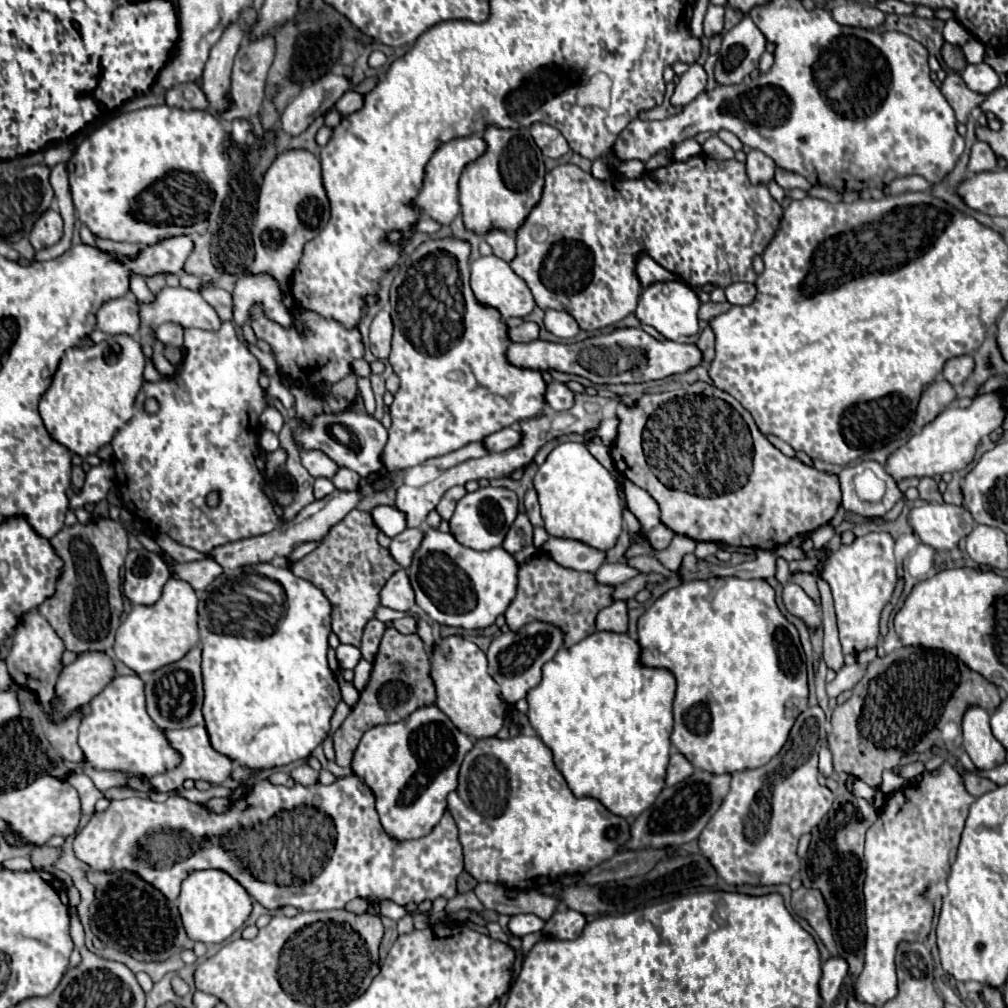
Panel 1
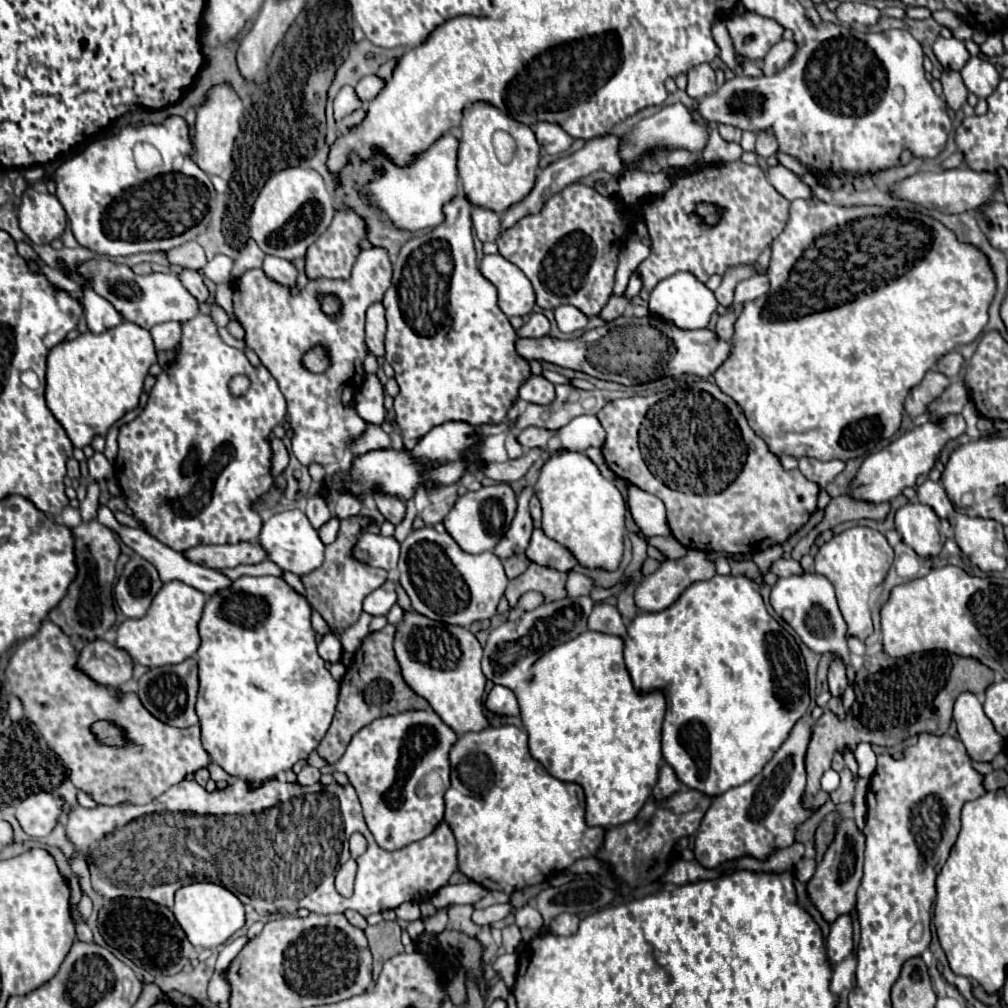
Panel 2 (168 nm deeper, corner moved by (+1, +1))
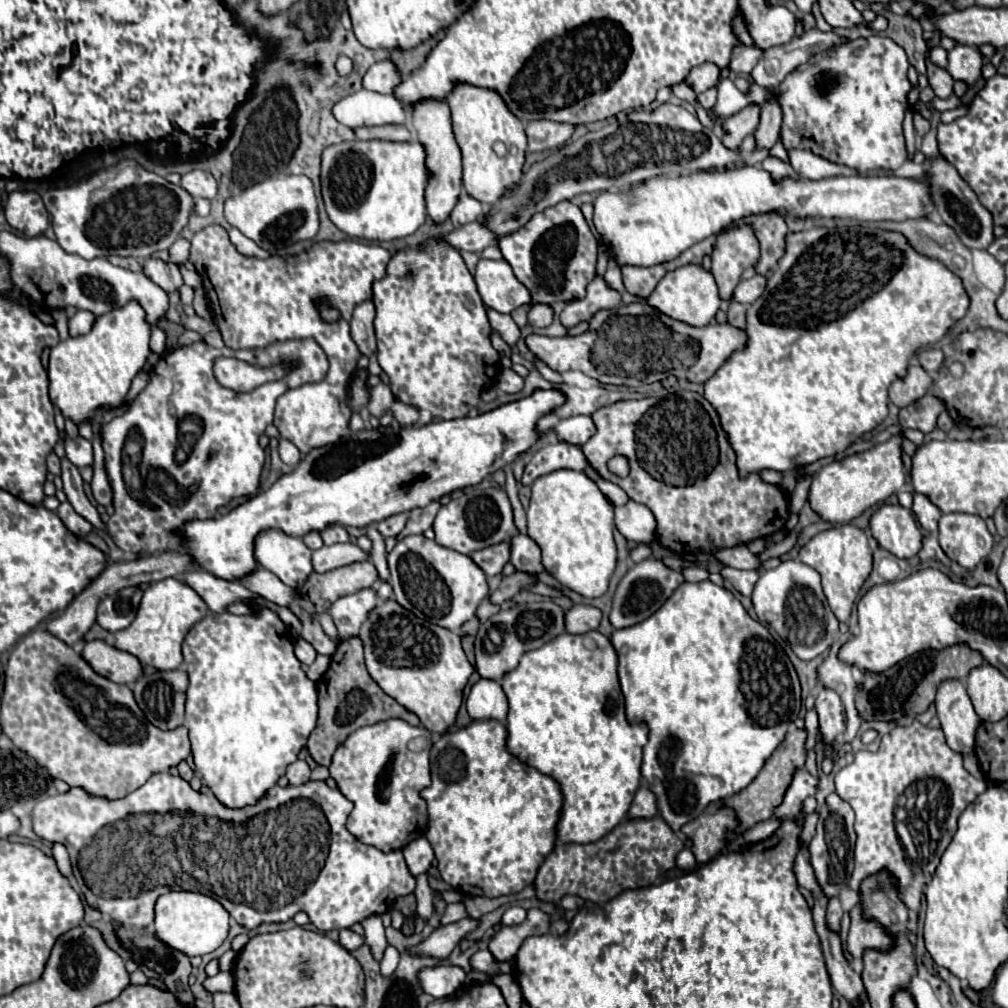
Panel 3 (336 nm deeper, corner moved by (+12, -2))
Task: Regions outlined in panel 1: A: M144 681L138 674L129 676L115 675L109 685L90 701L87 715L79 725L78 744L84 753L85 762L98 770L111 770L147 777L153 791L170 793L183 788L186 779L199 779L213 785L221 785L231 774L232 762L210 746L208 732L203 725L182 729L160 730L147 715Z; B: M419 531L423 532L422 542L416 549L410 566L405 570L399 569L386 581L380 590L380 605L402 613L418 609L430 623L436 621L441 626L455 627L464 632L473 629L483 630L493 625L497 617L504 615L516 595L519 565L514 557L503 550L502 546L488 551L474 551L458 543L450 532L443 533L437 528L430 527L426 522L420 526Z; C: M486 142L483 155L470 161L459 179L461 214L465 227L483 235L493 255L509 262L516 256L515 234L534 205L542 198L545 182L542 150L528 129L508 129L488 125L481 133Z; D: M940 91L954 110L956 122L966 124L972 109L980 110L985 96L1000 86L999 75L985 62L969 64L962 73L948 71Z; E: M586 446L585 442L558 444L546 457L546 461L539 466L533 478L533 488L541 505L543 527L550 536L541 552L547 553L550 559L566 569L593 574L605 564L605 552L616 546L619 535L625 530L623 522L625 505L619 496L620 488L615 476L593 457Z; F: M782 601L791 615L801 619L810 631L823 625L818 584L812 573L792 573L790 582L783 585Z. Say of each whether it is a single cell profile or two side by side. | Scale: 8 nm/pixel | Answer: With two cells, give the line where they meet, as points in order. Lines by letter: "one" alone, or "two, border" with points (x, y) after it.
A: two, border (162, 730), (165, 740), (177, 754), (179, 761), (176, 766), (148, 778)
B: two, border (406, 570), (406, 577), (414, 593), (414, 605), (416, 608)
C: two, border (513, 233), (500, 227), (490, 227), (484, 235)
D: two, border (961, 73), (962, 81), (970, 89), (975, 93), (985, 95)
E: two, border (550, 536), (572, 538), (604, 552)
F: two, border (790, 582), (798, 584), (817, 601)

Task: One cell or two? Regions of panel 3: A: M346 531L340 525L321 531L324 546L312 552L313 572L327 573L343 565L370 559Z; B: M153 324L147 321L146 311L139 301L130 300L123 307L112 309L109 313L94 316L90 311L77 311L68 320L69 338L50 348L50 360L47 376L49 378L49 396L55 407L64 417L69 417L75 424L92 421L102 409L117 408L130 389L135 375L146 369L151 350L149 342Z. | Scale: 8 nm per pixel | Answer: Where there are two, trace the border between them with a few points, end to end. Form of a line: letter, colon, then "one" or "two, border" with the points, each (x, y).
A: two, border (352, 540), (338, 542), (324, 546)
B: two, border (96, 316), (91, 328), (86, 333), (70, 337)

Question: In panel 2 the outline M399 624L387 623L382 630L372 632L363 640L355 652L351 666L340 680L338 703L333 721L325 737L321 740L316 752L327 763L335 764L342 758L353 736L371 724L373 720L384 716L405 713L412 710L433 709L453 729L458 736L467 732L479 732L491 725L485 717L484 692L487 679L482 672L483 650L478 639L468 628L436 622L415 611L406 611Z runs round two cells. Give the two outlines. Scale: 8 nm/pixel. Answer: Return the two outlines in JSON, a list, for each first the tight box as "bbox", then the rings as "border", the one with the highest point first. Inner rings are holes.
[{"bbox":[394,611,492,736],"border":[[[406,611],[404,619],[396,624],[397,634],[394,638],[394,654],[398,665],[401,665],[402,678],[415,693],[425,698],[436,714],[453,729],[458,736],[467,732],[479,732],[491,725],[492,721],[485,717],[484,692],[487,679],[482,672],[483,650],[478,639],[468,628],[436,622],[415,611]]]},{"bbox":[316,623,430,763],"border":[[[389,623],[382,630],[371,631],[355,652],[351,666],[347,667],[346,674],[340,680],[333,721],[316,749],[318,755],[327,763],[339,762],[353,736],[373,720],[405,711],[430,709],[429,702],[415,693],[402,678],[401,665],[398,665],[394,654],[395,634],[396,626]]]}]

